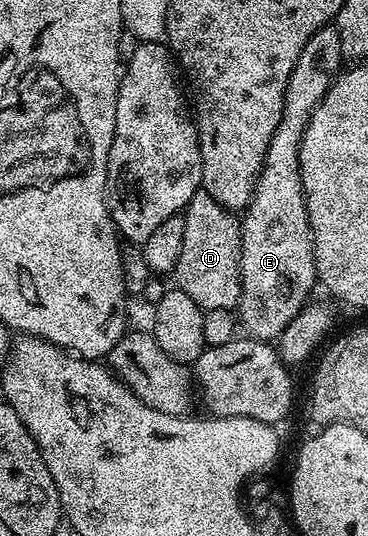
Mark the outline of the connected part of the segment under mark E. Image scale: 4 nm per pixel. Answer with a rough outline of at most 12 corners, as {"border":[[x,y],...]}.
{"border":[[335,23],[286,82],[240,220],[238,320],[272,342],[318,277],[300,173],[308,119],[345,63]]}

